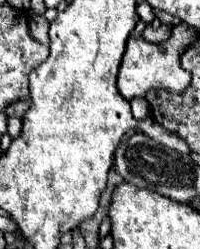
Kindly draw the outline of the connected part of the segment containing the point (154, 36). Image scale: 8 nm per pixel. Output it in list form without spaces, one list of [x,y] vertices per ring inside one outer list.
[[[147,25],[145,31],[143,31],[143,39],[151,41],[151,43],[161,43],[161,41],[165,41],[169,35],[171,35],[171,25],[161,25],[159,29],[153,29],[151,25]]]

